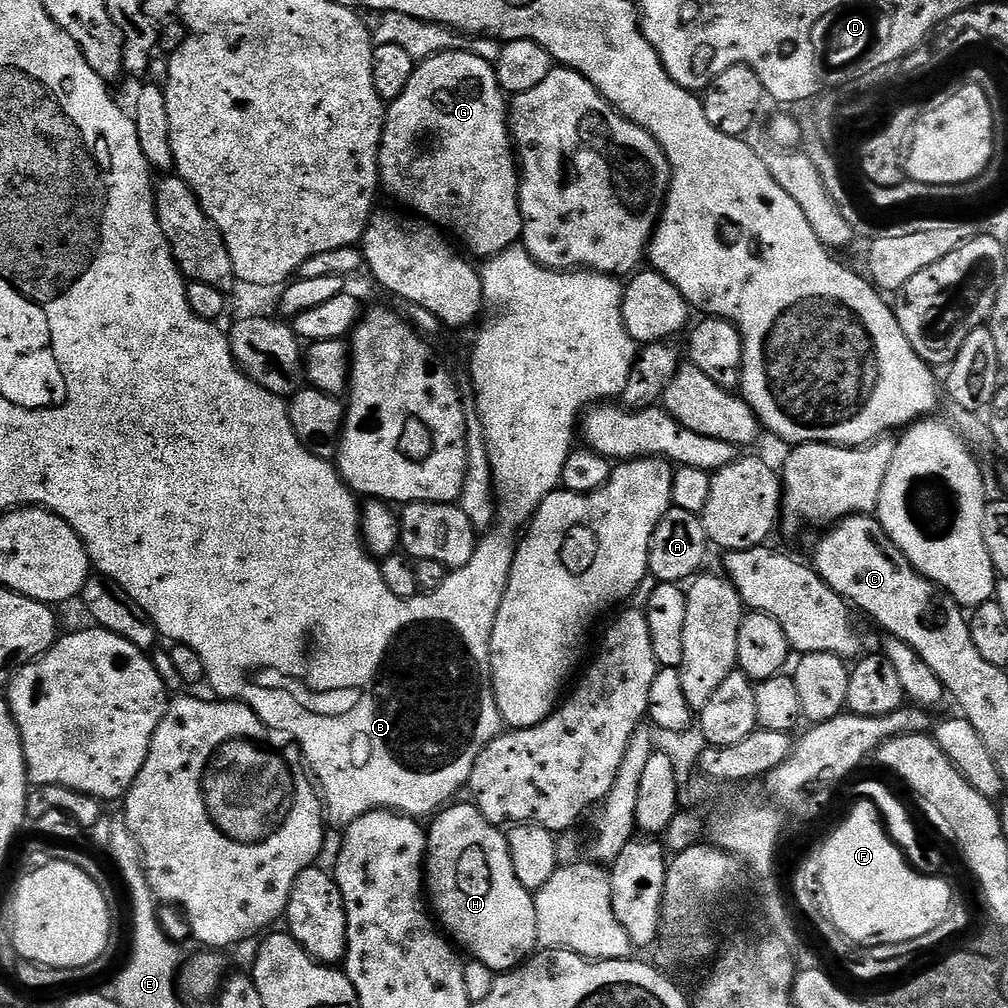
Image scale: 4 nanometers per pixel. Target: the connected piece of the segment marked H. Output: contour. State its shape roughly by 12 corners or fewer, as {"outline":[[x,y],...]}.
{"outline":[[475,804],[427,829],[430,908],[471,959],[537,951],[536,901]]}

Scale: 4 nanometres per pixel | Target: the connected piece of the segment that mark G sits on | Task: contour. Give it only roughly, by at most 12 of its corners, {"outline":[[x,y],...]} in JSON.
{"outline":[[417,63],[380,182],[473,257],[524,234],[496,69]]}

